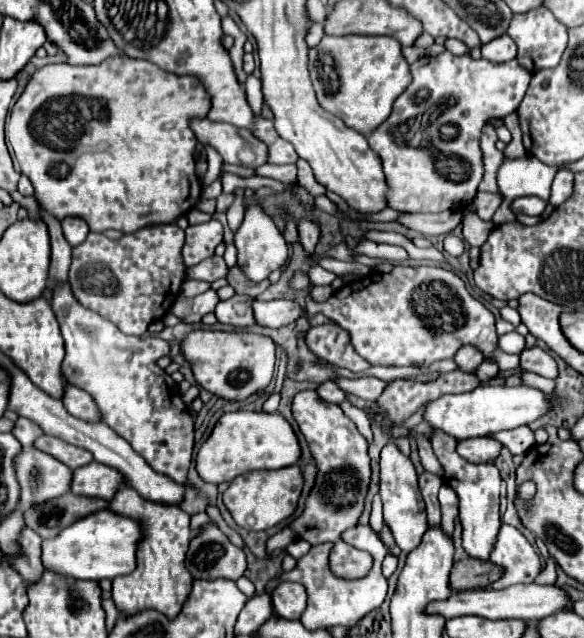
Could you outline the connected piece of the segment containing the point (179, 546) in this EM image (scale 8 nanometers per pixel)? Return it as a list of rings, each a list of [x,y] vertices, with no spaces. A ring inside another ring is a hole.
[[[126,485],[116,491],[108,509],[116,515],[134,519],[142,529],[142,539],[138,541],[136,549],[136,569],[130,575],[122,575],[112,581],[112,599],[118,611],[130,615],[142,609],[156,609],[166,617],[176,617],[192,585],[192,575],[184,567],[184,555],[192,537],[192,531],[188,535],[188,513],[184,513],[180,507],[166,507],[144,501],[138,497],[138,493],[134,493],[134,489]]]

